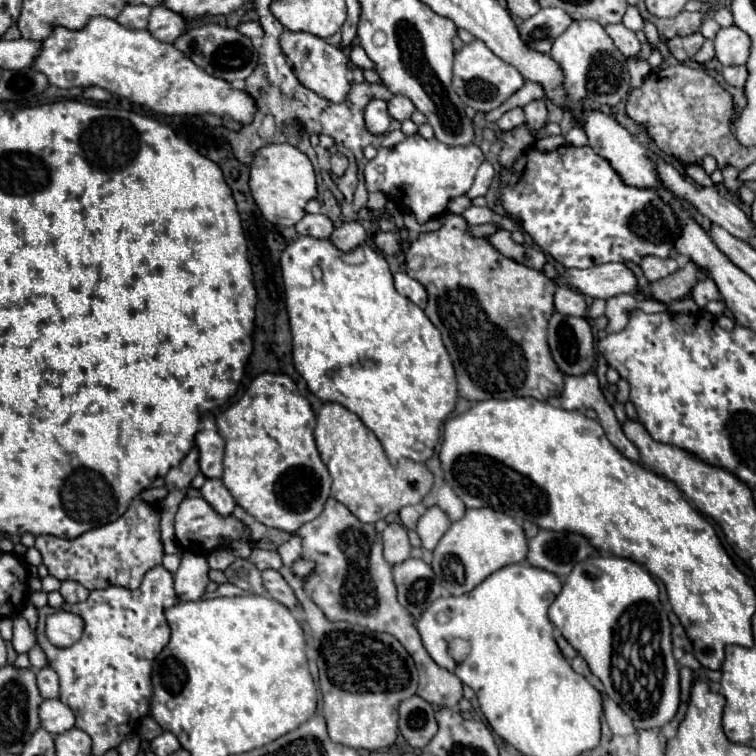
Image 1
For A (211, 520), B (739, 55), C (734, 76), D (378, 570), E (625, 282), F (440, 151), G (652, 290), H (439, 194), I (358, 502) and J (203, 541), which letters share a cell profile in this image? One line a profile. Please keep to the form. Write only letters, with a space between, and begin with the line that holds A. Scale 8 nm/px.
A J
B
C
D
E
F H
G
I

